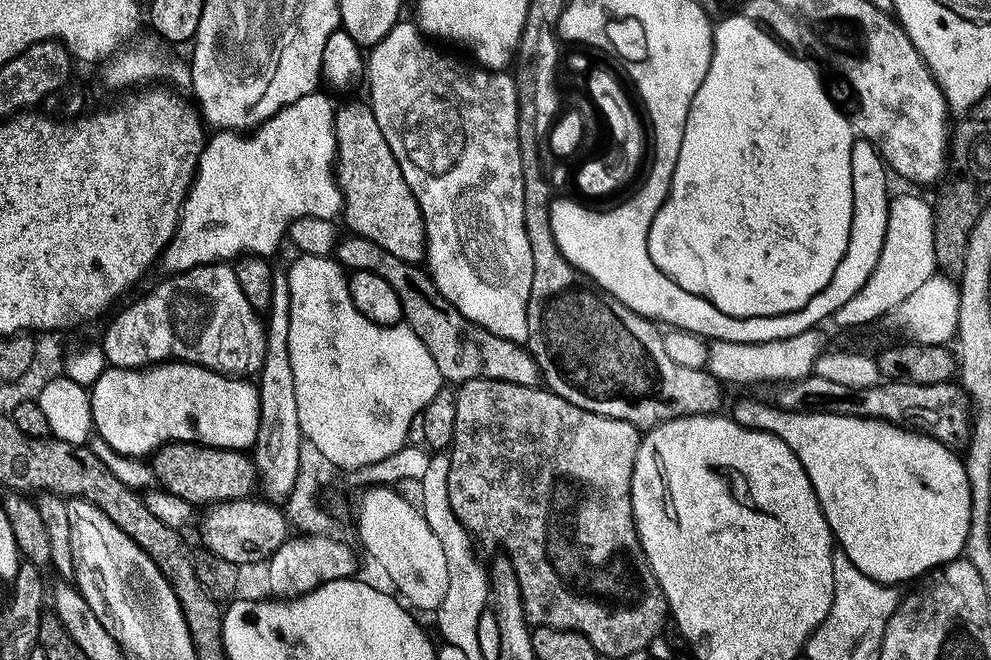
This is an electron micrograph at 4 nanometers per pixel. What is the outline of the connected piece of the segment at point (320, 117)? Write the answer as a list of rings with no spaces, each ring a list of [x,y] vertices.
[[[317,90],[298,98],[298,102],[290,102],[278,114],[260,125],[251,134],[241,134],[238,132],[225,132],[216,130],[207,137],[204,149],[200,155],[200,161],[196,167],[196,176],[192,179],[192,185],[188,191],[188,196],[184,199],[184,205],[180,207],[180,220],[176,223],[176,232],[170,238],[170,242],[164,247],[164,254],[160,257],[159,267],[164,267],[165,273],[185,272],[191,268],[197,268],[203,264],[219,264],[221,262],[232,262],[239,257],[246,255],[261,256],[272,258],[276,252],[276,247],[288,235],[288,228],[293,220],[298,218],[326,218],[327,220],[336,220],[341,215],[344,199],[340,193],[340,188],[336,185],[336,174],[334,165],[336,162],[336,135],[334,134],[334,118],[336,117],[336,108],[328,96],[323,96],[323,91]]]

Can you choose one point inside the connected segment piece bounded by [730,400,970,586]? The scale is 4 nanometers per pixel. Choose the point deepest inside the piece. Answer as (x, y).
(897, 501)

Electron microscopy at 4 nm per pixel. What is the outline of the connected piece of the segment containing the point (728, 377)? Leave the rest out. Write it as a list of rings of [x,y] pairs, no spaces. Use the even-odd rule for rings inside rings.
[[[823,327],[808,328],[802,334],[785,340],[771,340],[757,344],[731,344],[729,340],[714,340],[708,344],[706,371],[717,382],[728,384],[772,384],[803,380],[806,372],[816,363],[818,350],[829,347]],[[803,368],[808,368],[804,369]],[[775,380],[780,380],[776,381]]]

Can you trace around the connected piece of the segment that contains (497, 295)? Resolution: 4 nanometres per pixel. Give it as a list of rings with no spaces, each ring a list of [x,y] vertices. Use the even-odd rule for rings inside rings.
[[[411,19],[408,20],[397,20],[390,34],[386,34],[382,42],[372,45],[367,53],[367,99],[371,103],[374,118],[378,118],[378,127],[382,129],[386,142],[390,142],[390,150],[394,150],[394,158],[402,170],[402,178],[406,178],[406,186],[410,186],[420,207],[426,230],[426,271],[431,276],[434,286],[438,286],[438,290],[446,298],[446,302],[450,302],[462,315],[470,318],[470,322],[490,330],[490,334],[498,334],[498,338],[524,344],[528,339],[528,299],[530,282],[534,278],[534,258],[530,258],[530,242],[526,239],[526,222],[522,218],[522,154],[518,138],[518,94],[515,75],[504,70],[482,68],[472,62],[463,64],[462,61],[439,52],[435,48],[437,45],[426,38],[425,33],[421,32]]]

